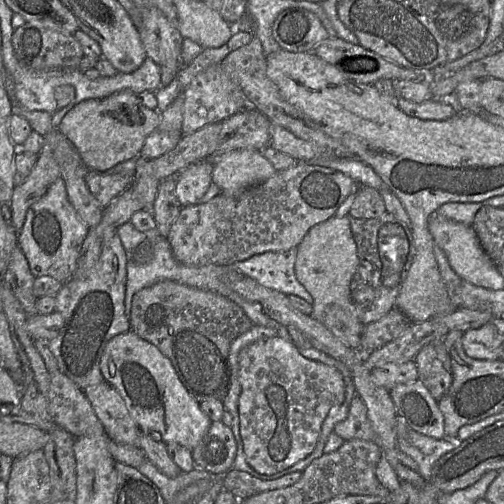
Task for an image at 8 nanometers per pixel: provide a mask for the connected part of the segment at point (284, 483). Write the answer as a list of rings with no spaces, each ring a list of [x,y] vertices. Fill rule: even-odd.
[[[230,469],[224,476],[223,488],[230,491],[238,500],[243,500],[262,492],[291,486],[301,477],[302,472],[296,471],[275,480],[261,480],[245,471]]]

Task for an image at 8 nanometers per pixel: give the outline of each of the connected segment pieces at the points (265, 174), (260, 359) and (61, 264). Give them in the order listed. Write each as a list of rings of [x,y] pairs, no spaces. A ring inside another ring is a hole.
[[[240,149],[229,151],[214,160],[214,168],[212,172],[212,182],[220,189],[221,193],[237,194],[246,188],[262,183],[272,177],[276,173],[274,166],[264,157],[263,152],[254,149]]]
[[[280,336],[262,338],[244,347],[239,352],[238,364],[240,435],[246,460],[258,473],[272,475],[312,453],[329,411],[345,399],[344,378],[336,368],[303,357],[291,341]]]
[[[58,177],[46,194],[27,211],[25,222],[18,232],[18,245],[25,255],[34,277],[51,276],[61,283],[71,279],[89,228],[81,221],[68,199],[65,182]]]

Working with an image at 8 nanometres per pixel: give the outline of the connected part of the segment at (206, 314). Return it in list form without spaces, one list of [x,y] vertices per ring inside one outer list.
[[[164,280],[135,293],[130,313],[131,330],[155,345],[171,361],[178,377],[199,403],[209,399],[223,400],[230,388],[229,350],[231,343],[249,331],[254,323],[243,309],[227,297],[213,291],[202,290]]]

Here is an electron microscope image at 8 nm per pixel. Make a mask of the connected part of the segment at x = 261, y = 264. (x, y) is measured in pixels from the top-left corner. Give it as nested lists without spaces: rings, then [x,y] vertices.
[[[293,247],[283,252],[265,252],[232,266],[264,287],[286,295],[299,296],[313,306],[313,297],[295,275],[297,250],[297,247]]]

